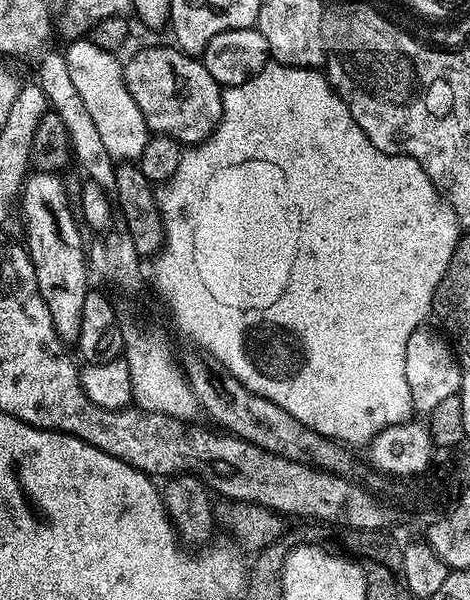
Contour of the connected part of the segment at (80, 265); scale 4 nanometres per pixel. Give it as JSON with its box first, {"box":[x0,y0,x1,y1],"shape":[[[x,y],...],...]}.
{"box":[20,170,88,345],"shape":[[[35,170],[33,173],[27,174],[26,182],[22,185],[20,211],[22,207],[22,227],[26,230],[24,246],[36,269],[36,285],[40,289],[40,297],[44,297],[44,305],[48,305],[48,313],[52,313],[52,325],[56,325],[56,333],[62,338],[63,343],[70,345],[78,338],[84,297],[88,290],[86,251],[82,248],[83,228],[76,218],[75,208],[73,206],[70,208],[70,199],[66,196],[65,185],[58,179],[61,178],[57,174],[48,171]]]}

